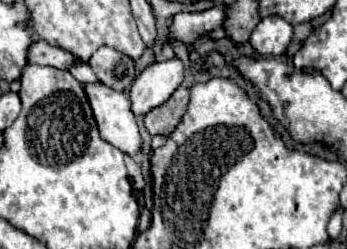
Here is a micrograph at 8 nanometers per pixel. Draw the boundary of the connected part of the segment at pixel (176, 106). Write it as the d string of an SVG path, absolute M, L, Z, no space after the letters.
M178 87L166 103L162 103L160 107L154 107L152 111L146 113L144 125L146 125L148 133L150 135L156 135L156 133L170 135L174 131L174 127L180 123L186 107L188 107L188 89Z

